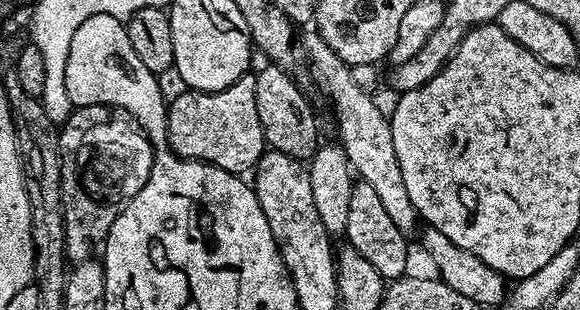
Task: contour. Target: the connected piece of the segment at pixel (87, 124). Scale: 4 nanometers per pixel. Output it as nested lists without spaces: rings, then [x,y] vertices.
[[[92,105],[71,110],[69,119],[61,124],[58,140],[62,158],[62,216],[66,222],[66,258],[71,264],[85,263],[91,258],[94,246],[110,234],[116,217],[144,189],[154,168],[154,146],[142,128],[113,107]]]

